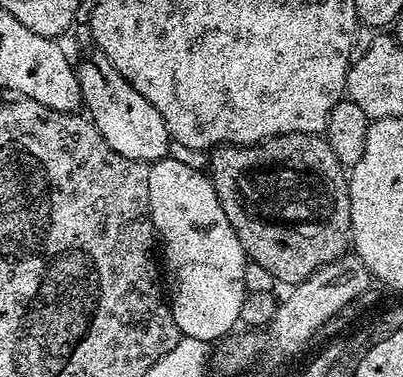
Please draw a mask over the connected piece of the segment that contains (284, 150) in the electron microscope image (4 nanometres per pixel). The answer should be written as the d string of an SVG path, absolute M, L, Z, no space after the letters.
M283 134L257 144L223 144L208 153L208 175L219 194L223 214L235 230L246 257L288 286L302 284L324 264L346 255L351 248L351 198L346 169L331 154L324 135Z

